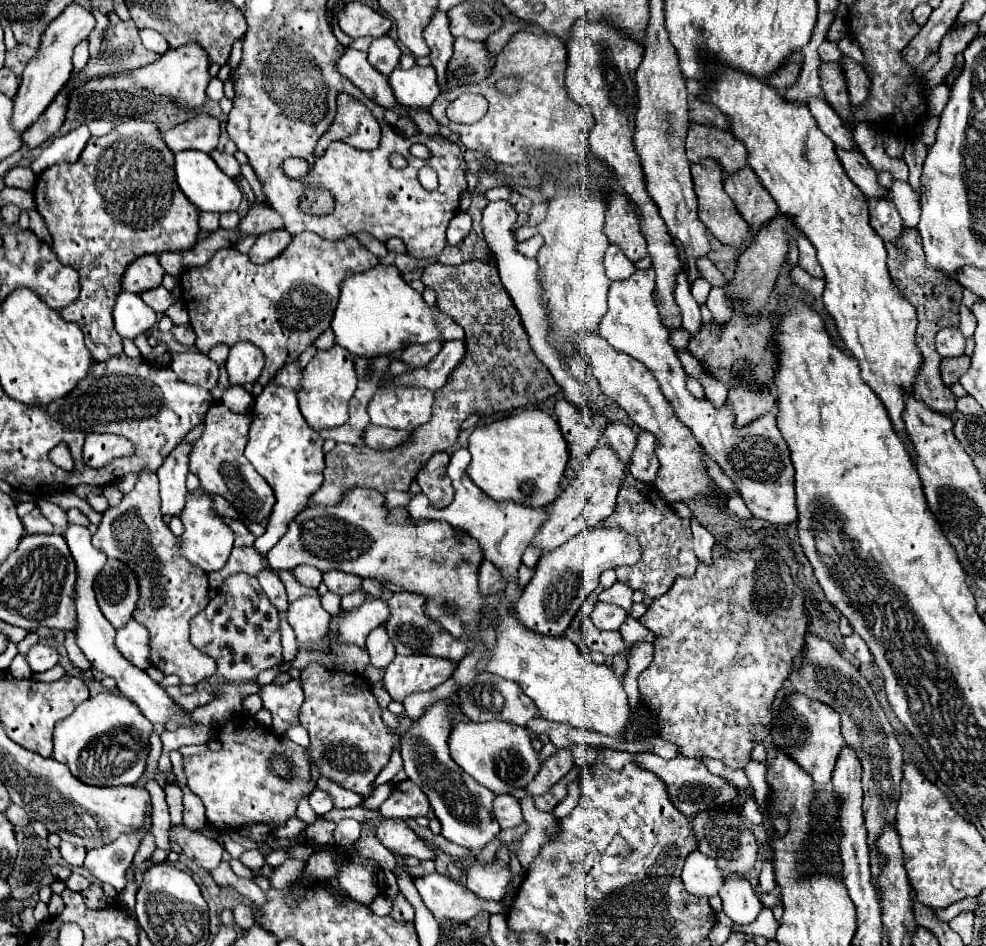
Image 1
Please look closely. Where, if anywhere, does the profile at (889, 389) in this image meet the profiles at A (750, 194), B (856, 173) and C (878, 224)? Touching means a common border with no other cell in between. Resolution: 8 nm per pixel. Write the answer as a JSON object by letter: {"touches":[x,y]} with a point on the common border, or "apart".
{"A":{"touches":[765,187]},"B":{"touches":[848,175]},"C":{"touches":[870,224]}}

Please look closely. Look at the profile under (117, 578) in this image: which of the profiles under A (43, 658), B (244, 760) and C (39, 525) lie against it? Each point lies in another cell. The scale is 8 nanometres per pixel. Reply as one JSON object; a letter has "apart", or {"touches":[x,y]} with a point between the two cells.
{"A":"apart","B":"apart","C":"apart"}

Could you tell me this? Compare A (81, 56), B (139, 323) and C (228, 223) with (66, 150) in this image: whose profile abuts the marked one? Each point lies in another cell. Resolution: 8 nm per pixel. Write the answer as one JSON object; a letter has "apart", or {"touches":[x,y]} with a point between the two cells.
{"A":"apart","B":"apart","C":"apart"}

